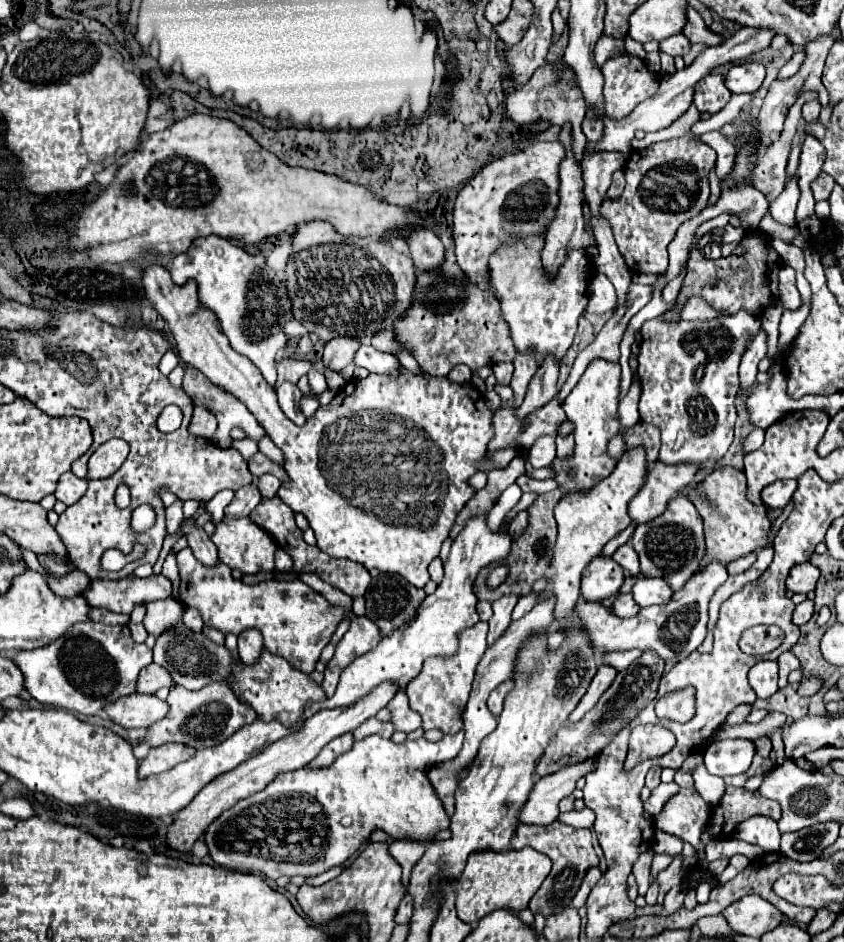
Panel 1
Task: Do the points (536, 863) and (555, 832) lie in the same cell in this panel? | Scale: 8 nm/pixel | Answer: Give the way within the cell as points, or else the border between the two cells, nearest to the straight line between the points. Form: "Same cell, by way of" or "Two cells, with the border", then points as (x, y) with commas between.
Two cells, with the border (509, 850), (519, 850), (519, 848), (529, 845), (550, 858), (550, 874), (538, 889), (538, 892), (532, 897), (529, 907)

